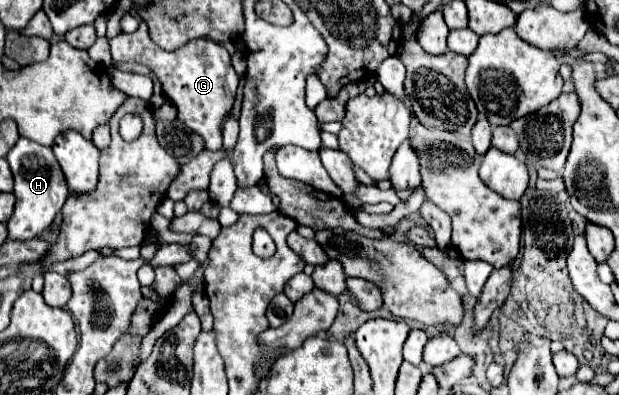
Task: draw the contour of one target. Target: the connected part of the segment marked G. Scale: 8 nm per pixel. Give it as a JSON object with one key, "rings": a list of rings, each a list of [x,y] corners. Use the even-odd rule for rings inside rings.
{"rings":[[[145,21],[139,23],[135,33],[119,33],[109,39],[109,43],[111,55],[117,63],[135,61],[151,69],[151,73],[159,79],[165,97],[177,107],[177,119],[203,137],[207,151],[221,149],[221,125],[235,103],[239,85],[239,75],[235,73],[229,51],[223,45],[211,39],[193,39],[181,49],[165,51],[149,39],[149,27]]]}

